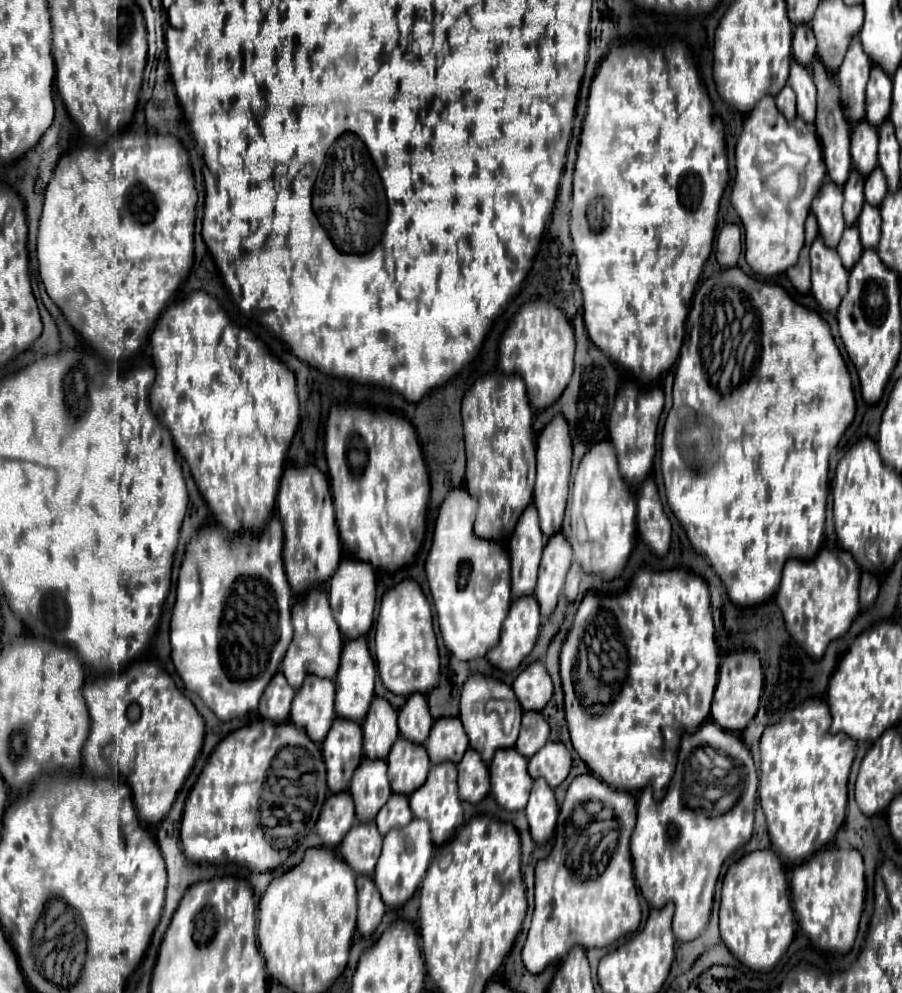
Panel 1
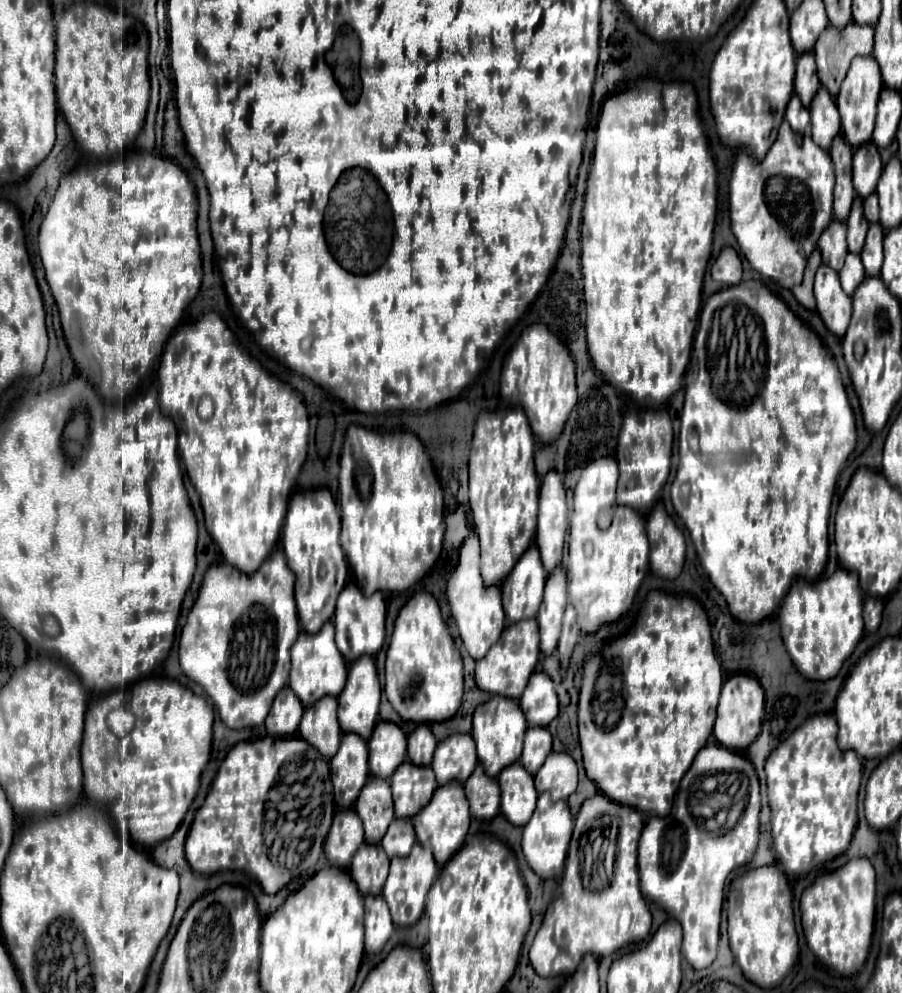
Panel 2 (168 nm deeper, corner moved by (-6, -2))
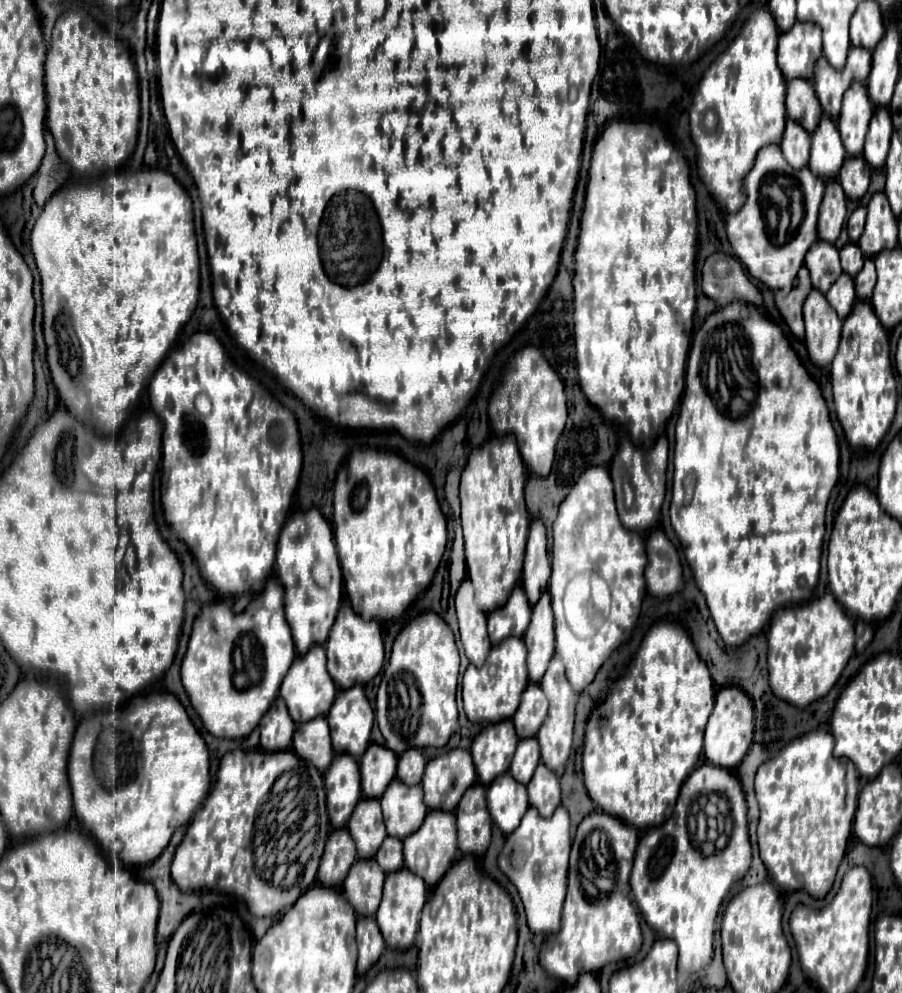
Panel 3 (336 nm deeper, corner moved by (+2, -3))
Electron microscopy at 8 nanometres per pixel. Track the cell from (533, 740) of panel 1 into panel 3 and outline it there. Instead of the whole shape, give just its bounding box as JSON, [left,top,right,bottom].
[510,738,540,784]

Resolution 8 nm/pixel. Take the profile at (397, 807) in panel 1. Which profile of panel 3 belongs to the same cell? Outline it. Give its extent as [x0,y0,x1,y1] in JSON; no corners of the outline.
[376,836,404,874]

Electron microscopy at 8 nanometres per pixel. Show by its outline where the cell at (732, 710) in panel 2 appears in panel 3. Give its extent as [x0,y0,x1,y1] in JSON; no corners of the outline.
[704,686,754,770]

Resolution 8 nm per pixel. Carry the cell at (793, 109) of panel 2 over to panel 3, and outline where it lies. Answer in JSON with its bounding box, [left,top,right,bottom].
[780,120,810,168]

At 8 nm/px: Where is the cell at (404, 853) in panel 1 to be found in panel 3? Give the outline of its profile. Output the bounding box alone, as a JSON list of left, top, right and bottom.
[376,868,426,950]

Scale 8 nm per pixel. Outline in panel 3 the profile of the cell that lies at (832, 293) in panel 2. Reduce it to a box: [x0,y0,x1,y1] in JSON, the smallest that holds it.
[804,290,842,368]

